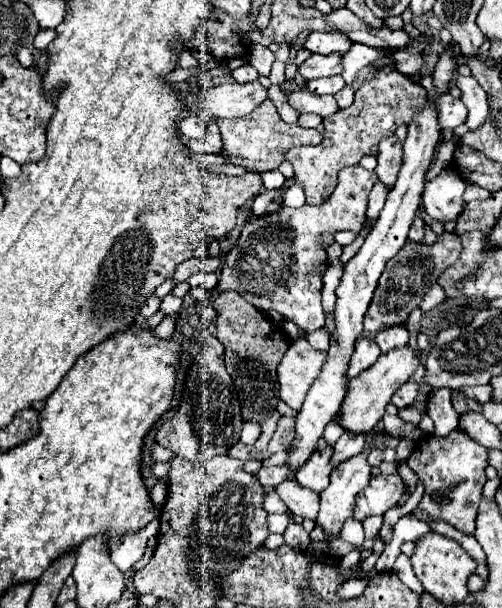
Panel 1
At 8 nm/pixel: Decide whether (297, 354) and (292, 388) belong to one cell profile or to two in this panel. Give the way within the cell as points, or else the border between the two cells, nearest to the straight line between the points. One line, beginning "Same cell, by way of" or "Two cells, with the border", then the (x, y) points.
Same cell, by way of (287, 370)

